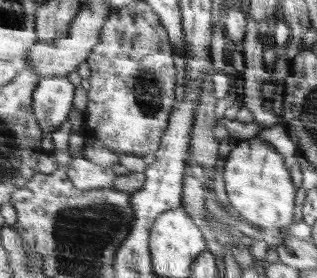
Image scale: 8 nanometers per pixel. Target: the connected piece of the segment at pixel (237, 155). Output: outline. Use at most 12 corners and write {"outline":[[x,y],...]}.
{"outline":[[237,142],[223,178],[230,206],[265,230],[292,224],[283,156]]}

